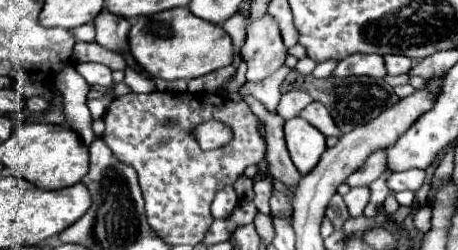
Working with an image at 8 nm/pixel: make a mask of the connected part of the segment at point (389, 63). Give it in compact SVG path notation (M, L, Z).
M386 56L386 70L390 76L400 76L400 74L408 74L412 70L412 62L410 58L402 58L402 56Z

